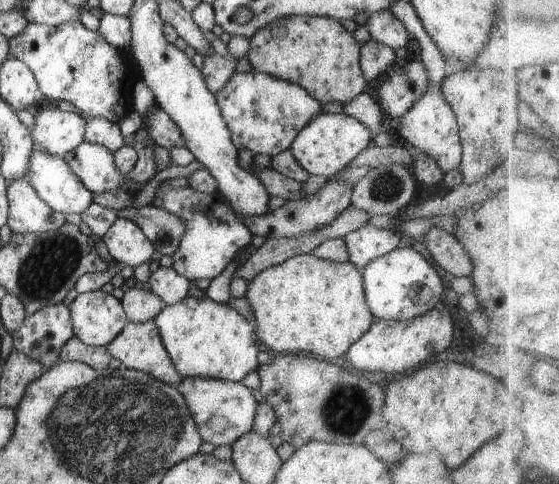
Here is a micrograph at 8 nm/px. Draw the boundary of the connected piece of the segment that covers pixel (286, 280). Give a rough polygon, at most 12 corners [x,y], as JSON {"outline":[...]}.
{"outline":[[311,253],[246,297],[276,356],[339,358],[375,320],[360,269]]}

